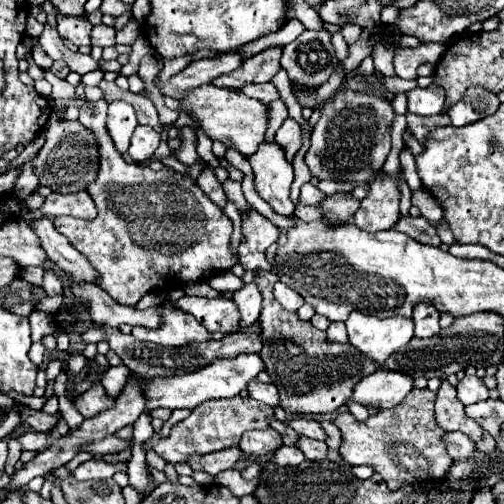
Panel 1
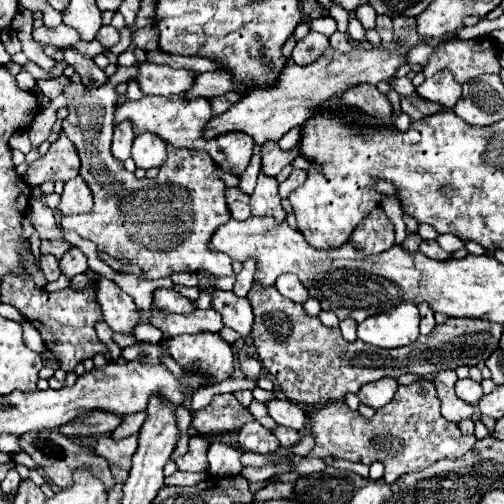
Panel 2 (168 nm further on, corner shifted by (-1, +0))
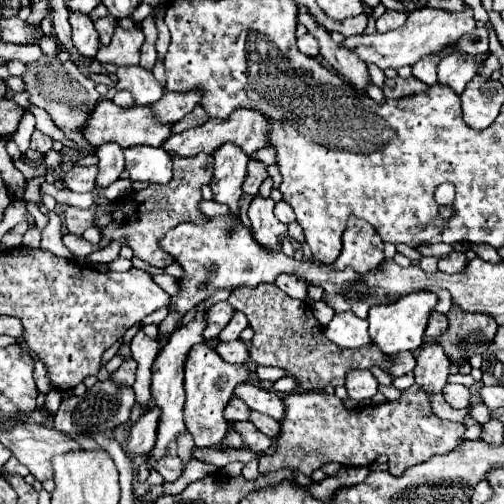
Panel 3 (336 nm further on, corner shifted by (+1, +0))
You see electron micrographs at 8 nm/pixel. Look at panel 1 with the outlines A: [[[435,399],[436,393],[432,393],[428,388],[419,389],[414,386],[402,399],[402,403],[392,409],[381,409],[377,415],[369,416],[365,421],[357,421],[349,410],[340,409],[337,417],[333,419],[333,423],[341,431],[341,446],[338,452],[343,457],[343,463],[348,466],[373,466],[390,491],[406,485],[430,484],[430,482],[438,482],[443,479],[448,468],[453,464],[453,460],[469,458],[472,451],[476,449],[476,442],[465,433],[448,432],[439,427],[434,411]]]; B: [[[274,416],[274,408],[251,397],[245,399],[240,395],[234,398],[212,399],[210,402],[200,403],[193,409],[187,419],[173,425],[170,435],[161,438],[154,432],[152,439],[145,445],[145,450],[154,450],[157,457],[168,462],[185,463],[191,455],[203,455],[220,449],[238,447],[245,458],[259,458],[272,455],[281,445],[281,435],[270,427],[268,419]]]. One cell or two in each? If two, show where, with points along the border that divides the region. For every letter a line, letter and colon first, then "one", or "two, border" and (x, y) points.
A: two, border (448, 432), (443, 436), (443, 442), (452, 460)
B: two, border (269, 427), (247, 430), (238, 440), (238, 446)

